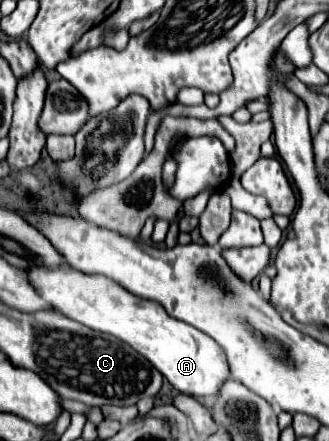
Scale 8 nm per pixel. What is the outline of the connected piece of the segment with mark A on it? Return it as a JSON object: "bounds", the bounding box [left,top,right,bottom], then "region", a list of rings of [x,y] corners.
{"bounds":[27,267,229,397],"region":[[[33,267],[27,271],[33,287],[39,295],[59,313],[75,319],[95,331],[115,335],[123,343],[141,353],[179,393],[191,397],[217,395],[225,379],[229,379],[229,367],[223,351],[205,333],[177,321],[163,311],[163,305],[139,299],[129,291],[123,291],[119,283],[111,283],[105,275],[83,275],[73,267]]]}

